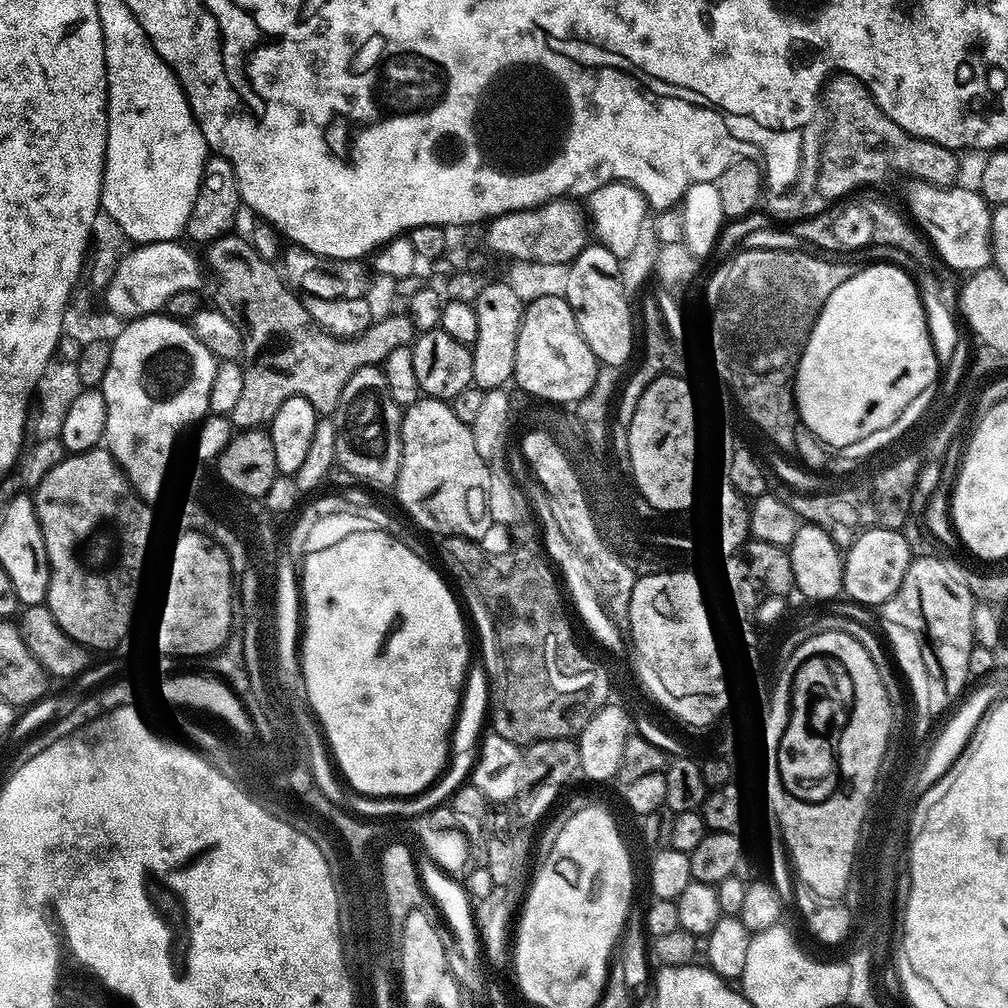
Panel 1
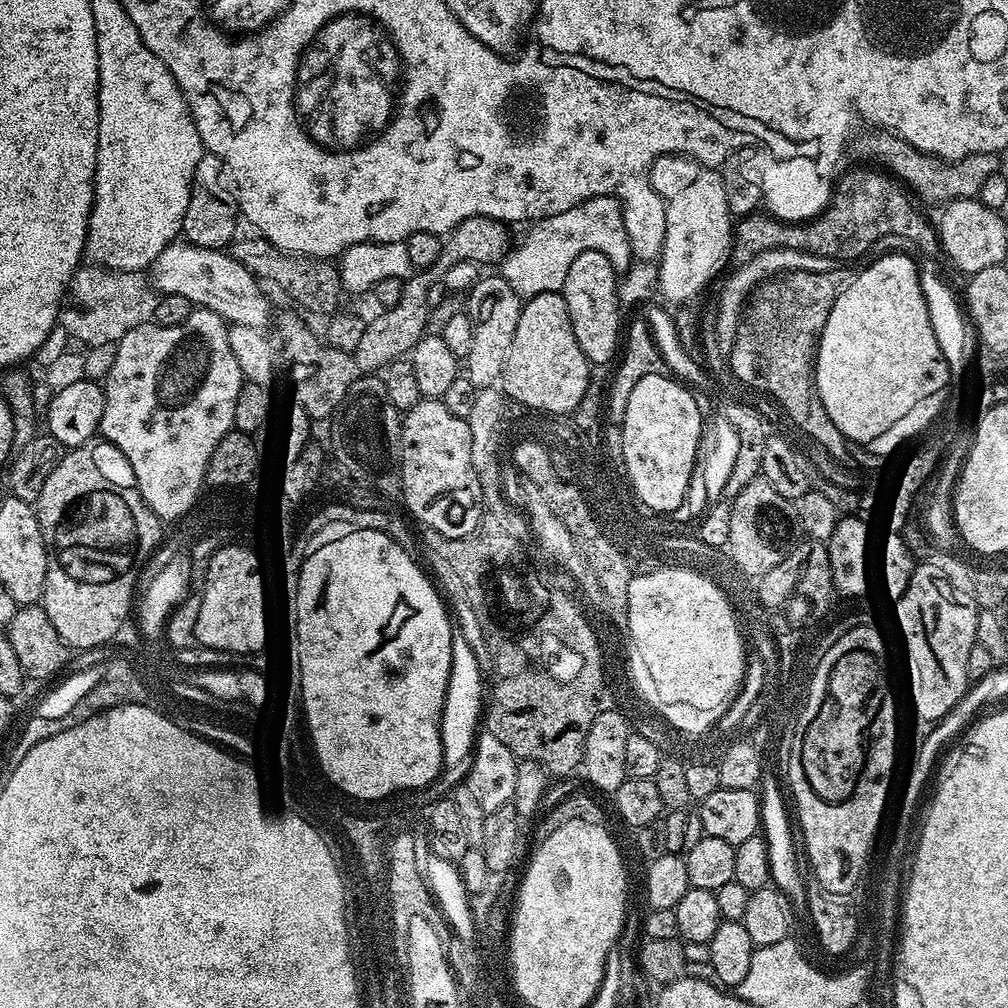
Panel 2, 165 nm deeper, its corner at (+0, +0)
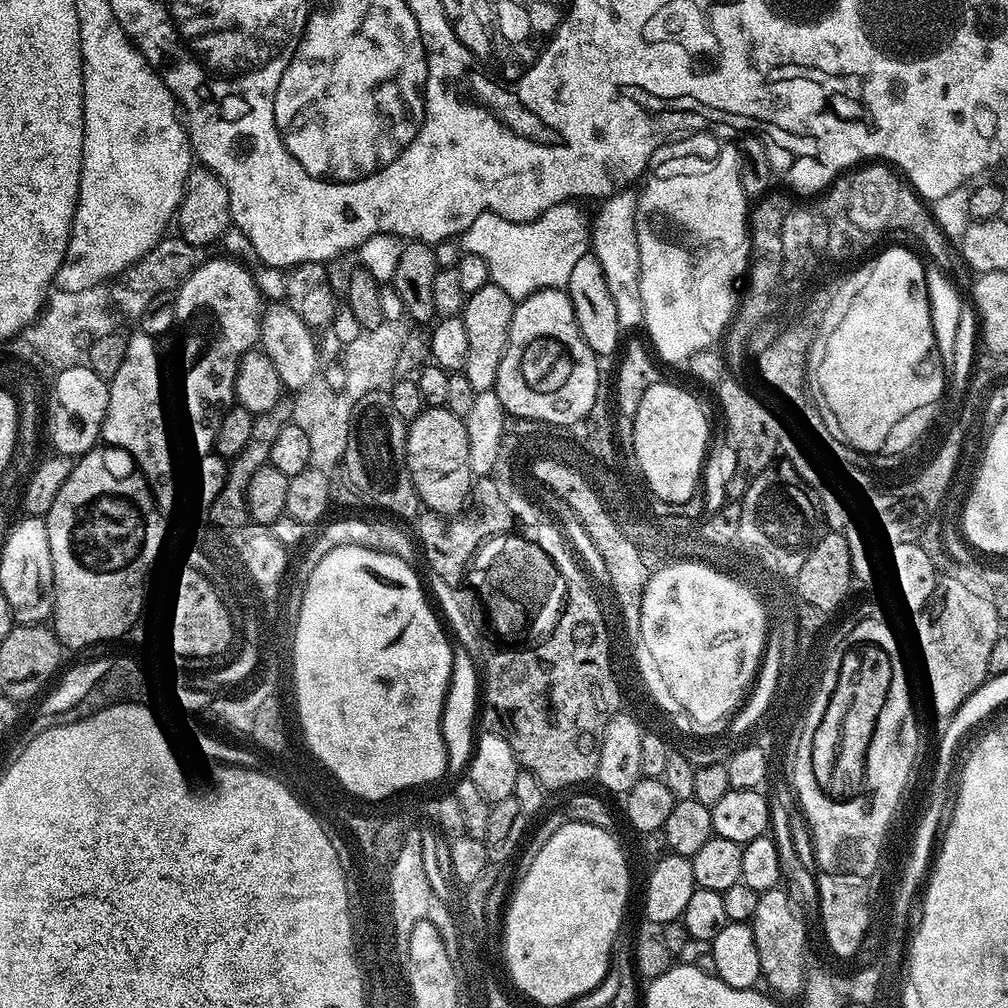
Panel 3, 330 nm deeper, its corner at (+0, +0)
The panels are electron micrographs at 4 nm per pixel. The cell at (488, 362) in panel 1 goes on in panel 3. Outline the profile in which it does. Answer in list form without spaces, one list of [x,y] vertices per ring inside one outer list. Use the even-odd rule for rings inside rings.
[[[486,283],[481,289],[465,299],[463,318],[466,322],[466,335],[468,336],[468,356],[464,373],[470,378],[470,386],[474,386],[477,392],[491,392],[495,389],[498,378],[498,366],[502,366],[502,354],[506,354],[508,335],[510,334],[510,322],[514,301],[502,286]]]

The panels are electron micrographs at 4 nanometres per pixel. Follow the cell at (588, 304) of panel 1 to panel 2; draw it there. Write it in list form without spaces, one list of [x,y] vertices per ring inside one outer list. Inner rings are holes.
[[[586,250],[570,262],[562,295],[566,310],[570,314],[570,326],[582,354],[593,366],[606,366],[611,359],[618,356],[622,344],[622,324],[620,328],[620,293],[618,291],[618,274],[612,269],[610,258],[598,250]]]

